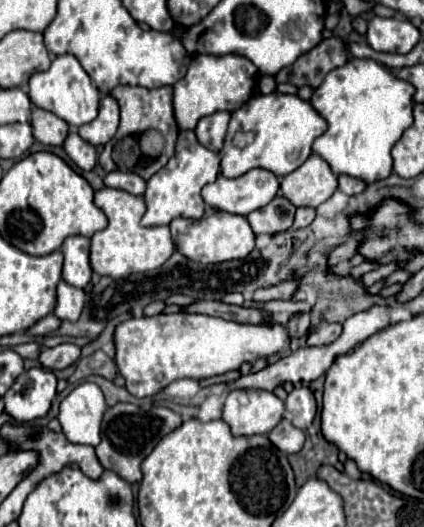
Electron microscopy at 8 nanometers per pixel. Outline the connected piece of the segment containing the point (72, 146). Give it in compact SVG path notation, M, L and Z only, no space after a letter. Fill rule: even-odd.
M69 133L69 137L65 139L65 145L63 145L63 149L65 149L65 153L73 159L73 163L79 167L79 169L83 169L83 171L91 171L93 167L95 167L95 163L97 163L97 149L91 145L91 143L87 143L85 139L81 139L77 133Z

